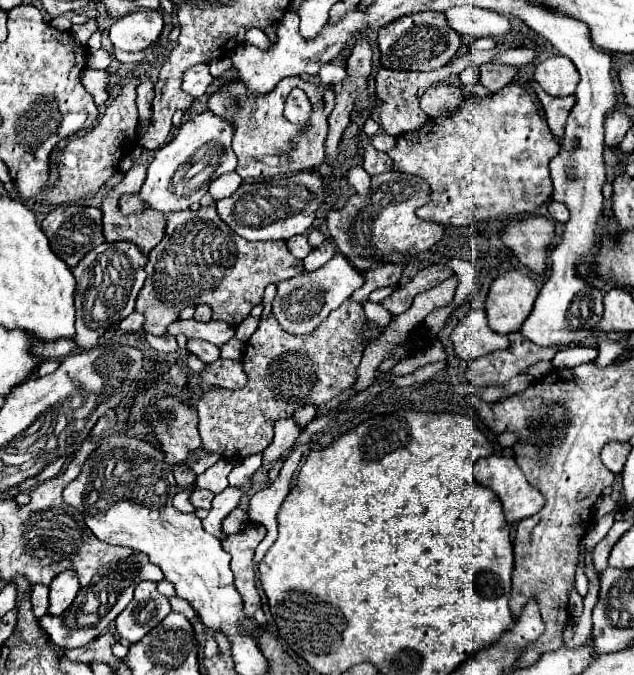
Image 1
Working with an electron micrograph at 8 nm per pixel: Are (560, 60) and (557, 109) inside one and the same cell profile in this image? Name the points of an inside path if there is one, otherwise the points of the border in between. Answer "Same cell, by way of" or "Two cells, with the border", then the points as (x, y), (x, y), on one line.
Two cells, with the border (534, 80), (536, 80), (540, 84), (540, 87), (548, 95), (551, 95), (552, 97), (567, 97), (570, 95), (574, 96)

